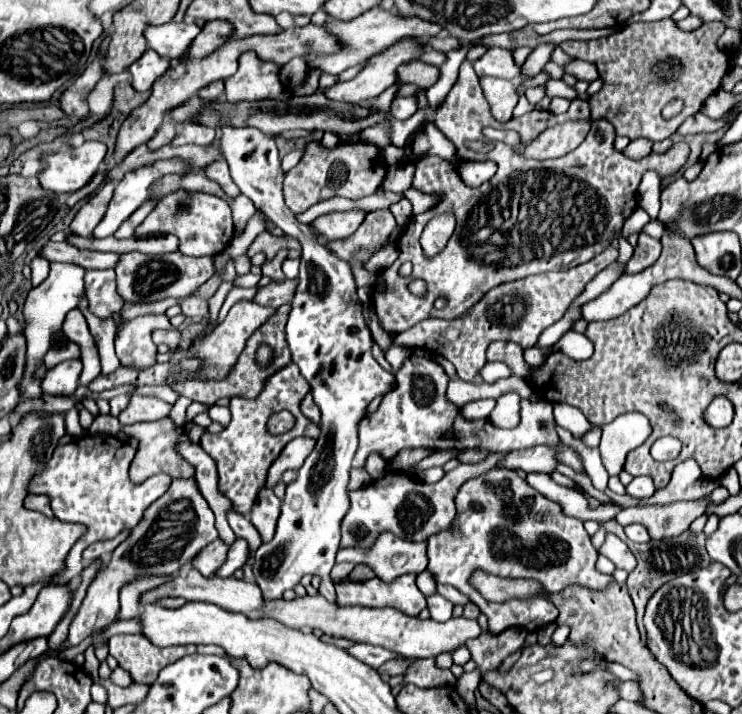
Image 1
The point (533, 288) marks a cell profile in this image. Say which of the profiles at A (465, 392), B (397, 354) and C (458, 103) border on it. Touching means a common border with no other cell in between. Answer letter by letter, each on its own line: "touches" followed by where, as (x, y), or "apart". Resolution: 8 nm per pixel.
A: touches (465, 379)
B: touches (401, 345)
C: touches (498, 284)

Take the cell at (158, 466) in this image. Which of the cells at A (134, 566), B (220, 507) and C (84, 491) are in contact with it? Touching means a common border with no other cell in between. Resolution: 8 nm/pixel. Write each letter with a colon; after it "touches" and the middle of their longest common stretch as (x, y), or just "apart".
A: touches (182, 478)
B: touches (181, 455)
C: touches (145, 479)

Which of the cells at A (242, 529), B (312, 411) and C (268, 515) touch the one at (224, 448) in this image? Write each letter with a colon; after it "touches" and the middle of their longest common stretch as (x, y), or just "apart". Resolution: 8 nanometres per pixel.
A: touches (239, 514)
B: touches (303, 413)
C: touches (256, 498)

